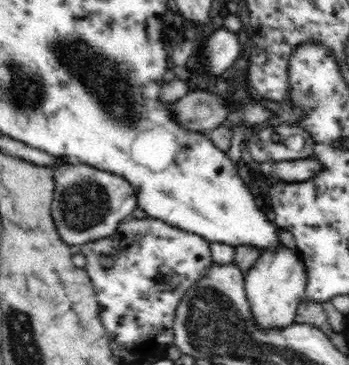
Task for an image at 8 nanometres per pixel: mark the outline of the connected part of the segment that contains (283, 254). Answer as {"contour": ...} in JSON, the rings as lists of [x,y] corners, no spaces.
{"contour":[[[280,245],[262,251],[256,263],[246,272],[244,280],[248,305],[257,327],[268,331],[292,325],[300,302],[305,297],[306,286],[306,268],[298,250]]]}

